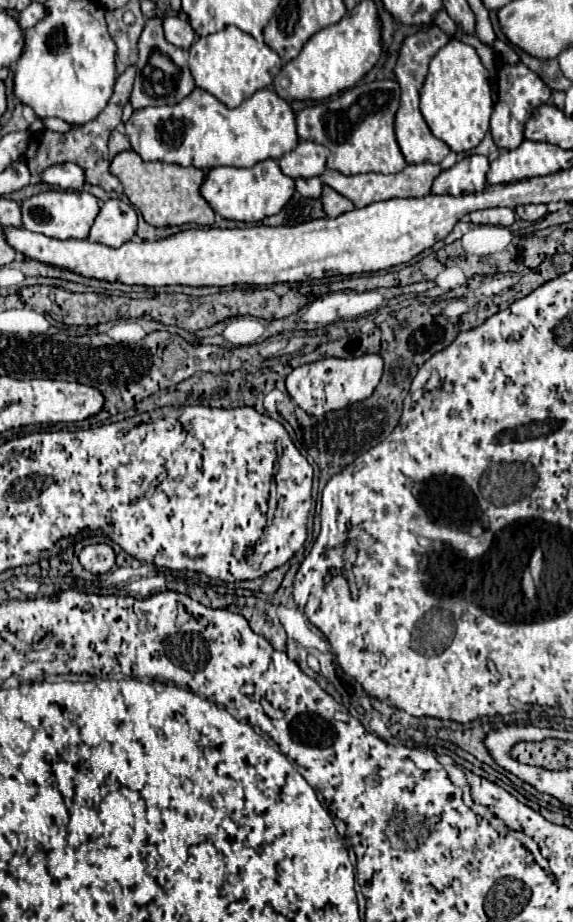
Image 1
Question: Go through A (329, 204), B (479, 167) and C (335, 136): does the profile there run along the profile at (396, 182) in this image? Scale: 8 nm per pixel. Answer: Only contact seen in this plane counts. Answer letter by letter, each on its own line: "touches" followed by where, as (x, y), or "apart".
A: touches (340, 194)
B: touches (434, 180)
C: touches (366, 172)

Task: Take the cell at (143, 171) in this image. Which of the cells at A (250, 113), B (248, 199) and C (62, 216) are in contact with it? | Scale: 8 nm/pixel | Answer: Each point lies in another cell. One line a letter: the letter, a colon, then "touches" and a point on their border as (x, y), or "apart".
A: touches (166, 163)
B: touches (204, 198)
C: apart

